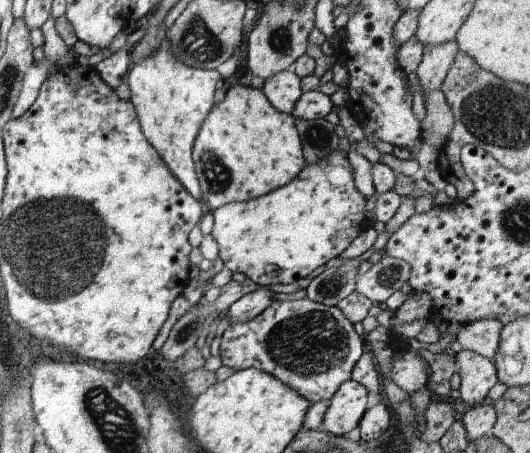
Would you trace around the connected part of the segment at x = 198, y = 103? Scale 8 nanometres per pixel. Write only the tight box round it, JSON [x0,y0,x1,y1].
[126,38,221,199]

